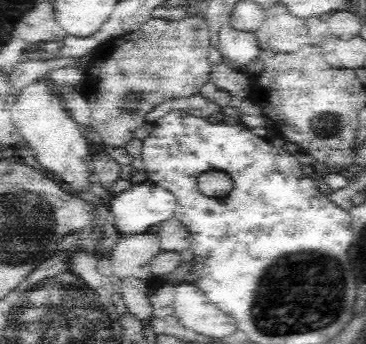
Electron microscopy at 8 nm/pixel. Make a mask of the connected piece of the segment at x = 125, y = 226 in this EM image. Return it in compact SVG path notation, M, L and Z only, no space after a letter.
M151 181L119 192L109 202L110 218L120 234L148 234L151 227L174 218L175 196Z

